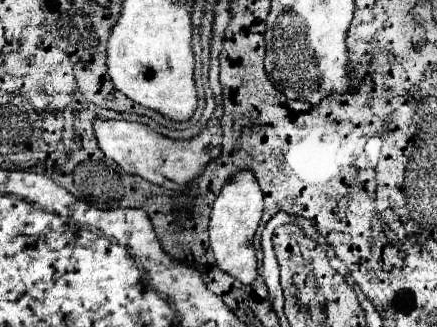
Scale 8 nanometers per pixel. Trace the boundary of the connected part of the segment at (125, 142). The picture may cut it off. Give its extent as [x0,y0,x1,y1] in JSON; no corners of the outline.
[95,107,223,191]

